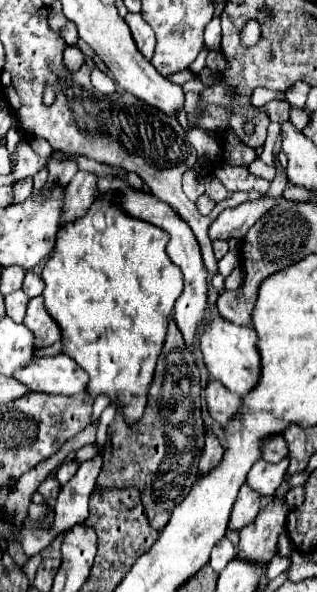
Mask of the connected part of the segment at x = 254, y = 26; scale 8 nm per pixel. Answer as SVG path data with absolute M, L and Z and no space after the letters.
M250 19L244 23L244 27L240 29L240 41L244 47L254 47L256 43L260 43L262 39L262 31L260 31L260 23L256 19Z

